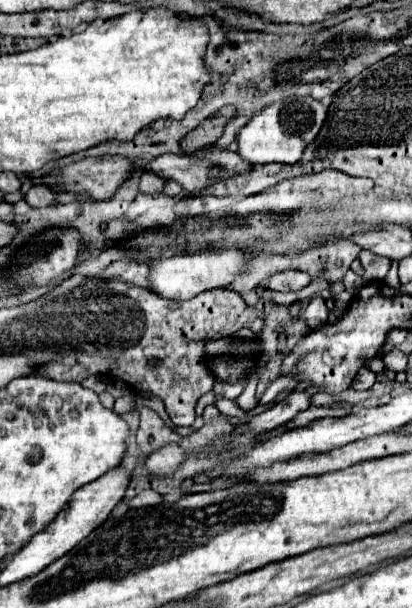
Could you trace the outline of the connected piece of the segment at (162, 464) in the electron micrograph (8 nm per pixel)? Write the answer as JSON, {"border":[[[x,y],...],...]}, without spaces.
{"border":[[[176,443],[164,445],[146,457],[144,469],[148,471],[148,475],[158,475],[158,477],[170,475],[186,461],[186,457],[188,457],[188,453],[180,445],[176,445]]]}

